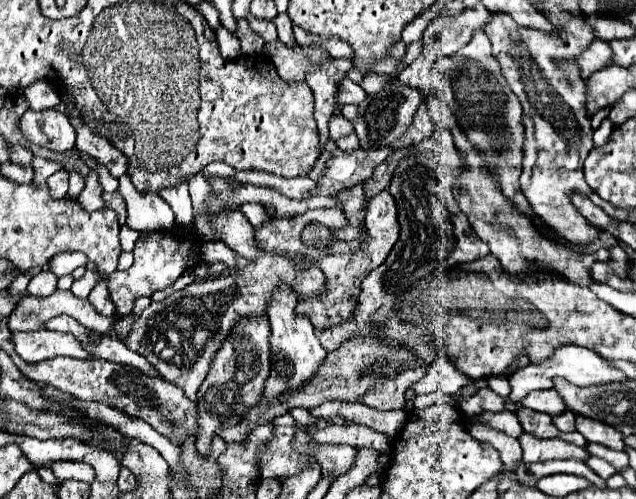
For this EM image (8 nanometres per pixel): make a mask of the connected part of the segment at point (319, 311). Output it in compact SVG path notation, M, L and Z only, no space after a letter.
M382 190L368 204L368 210L366 210L366 242L362 244L362 248L358 252L352 252L352 254L326 256L322 260L316 260L316 264L330 280L326 284L324 294L320 294L318 298L312 298L308 302L298 304L298 314L306 314L318 330L328 330L330 326L338 326L338 324L350 320L350 314L354 314L354 306L358 302L362 278L366 278L366 274L370 274L370 270L374 270L376 266L380 266L386 260L394 242L398 242L398 232L400 230L398 230L394 196L388 190Z

